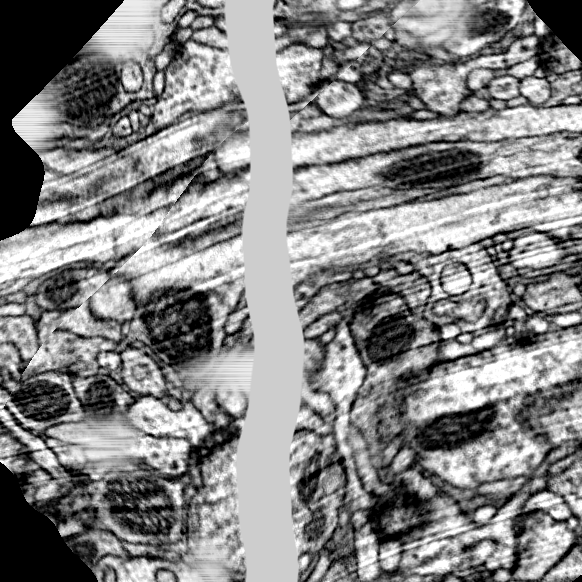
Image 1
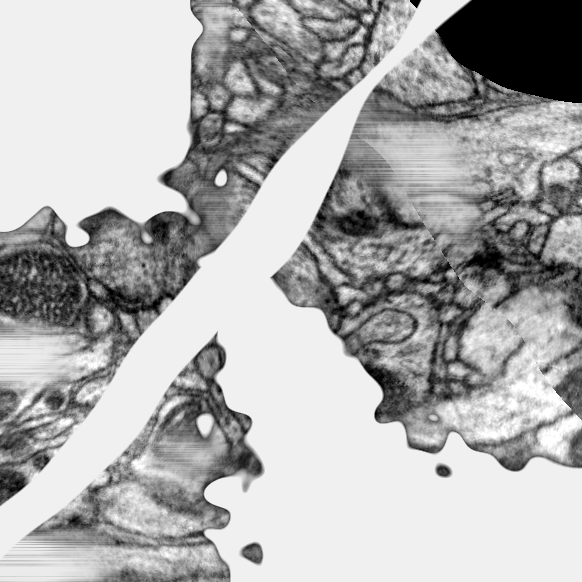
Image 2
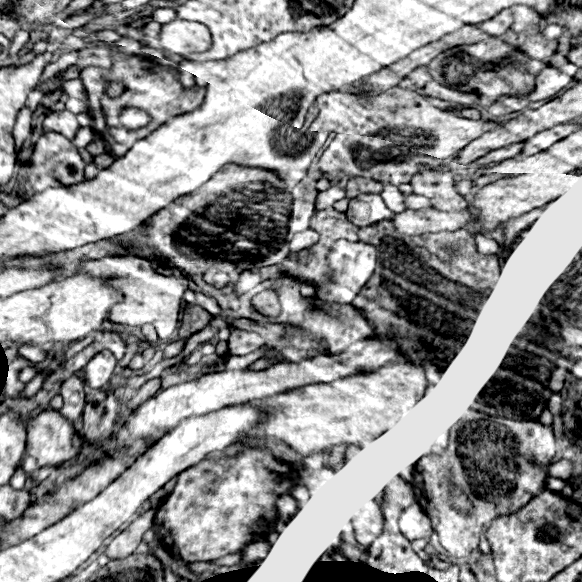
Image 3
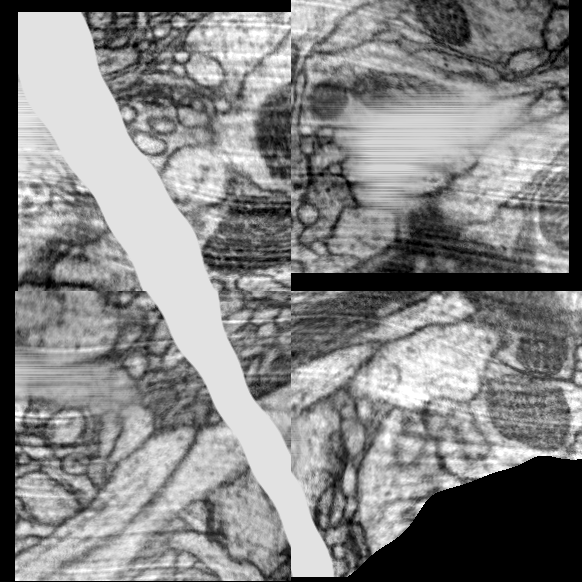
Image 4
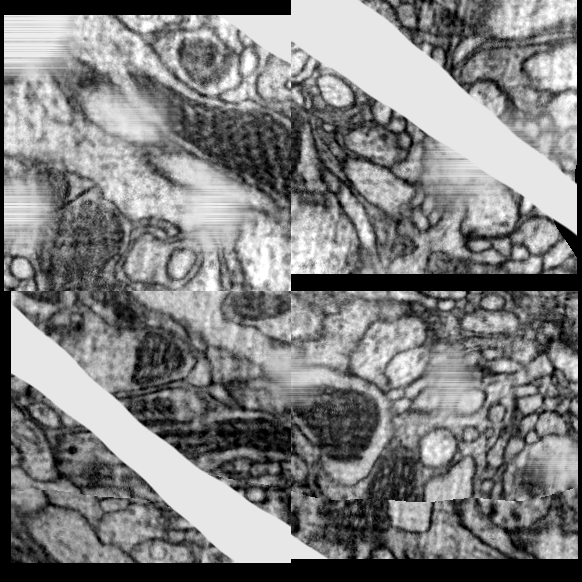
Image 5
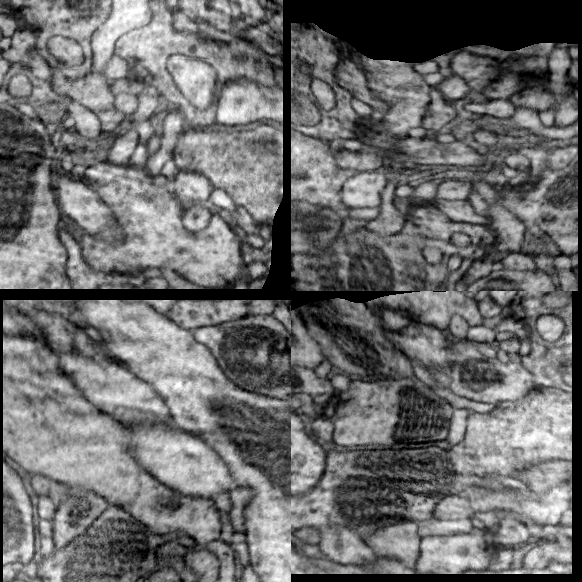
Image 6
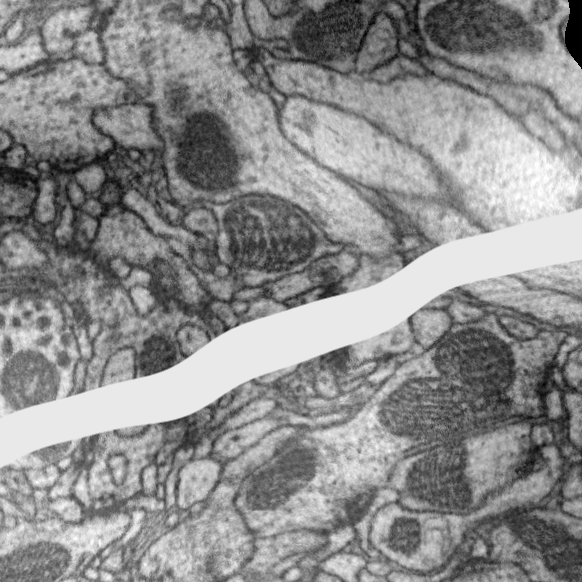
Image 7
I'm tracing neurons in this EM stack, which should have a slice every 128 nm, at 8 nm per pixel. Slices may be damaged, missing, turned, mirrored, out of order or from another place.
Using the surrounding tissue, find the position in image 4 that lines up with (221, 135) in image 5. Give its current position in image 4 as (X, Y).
(362, 303)

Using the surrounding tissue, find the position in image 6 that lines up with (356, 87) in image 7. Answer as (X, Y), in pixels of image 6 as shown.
(111, 491)

